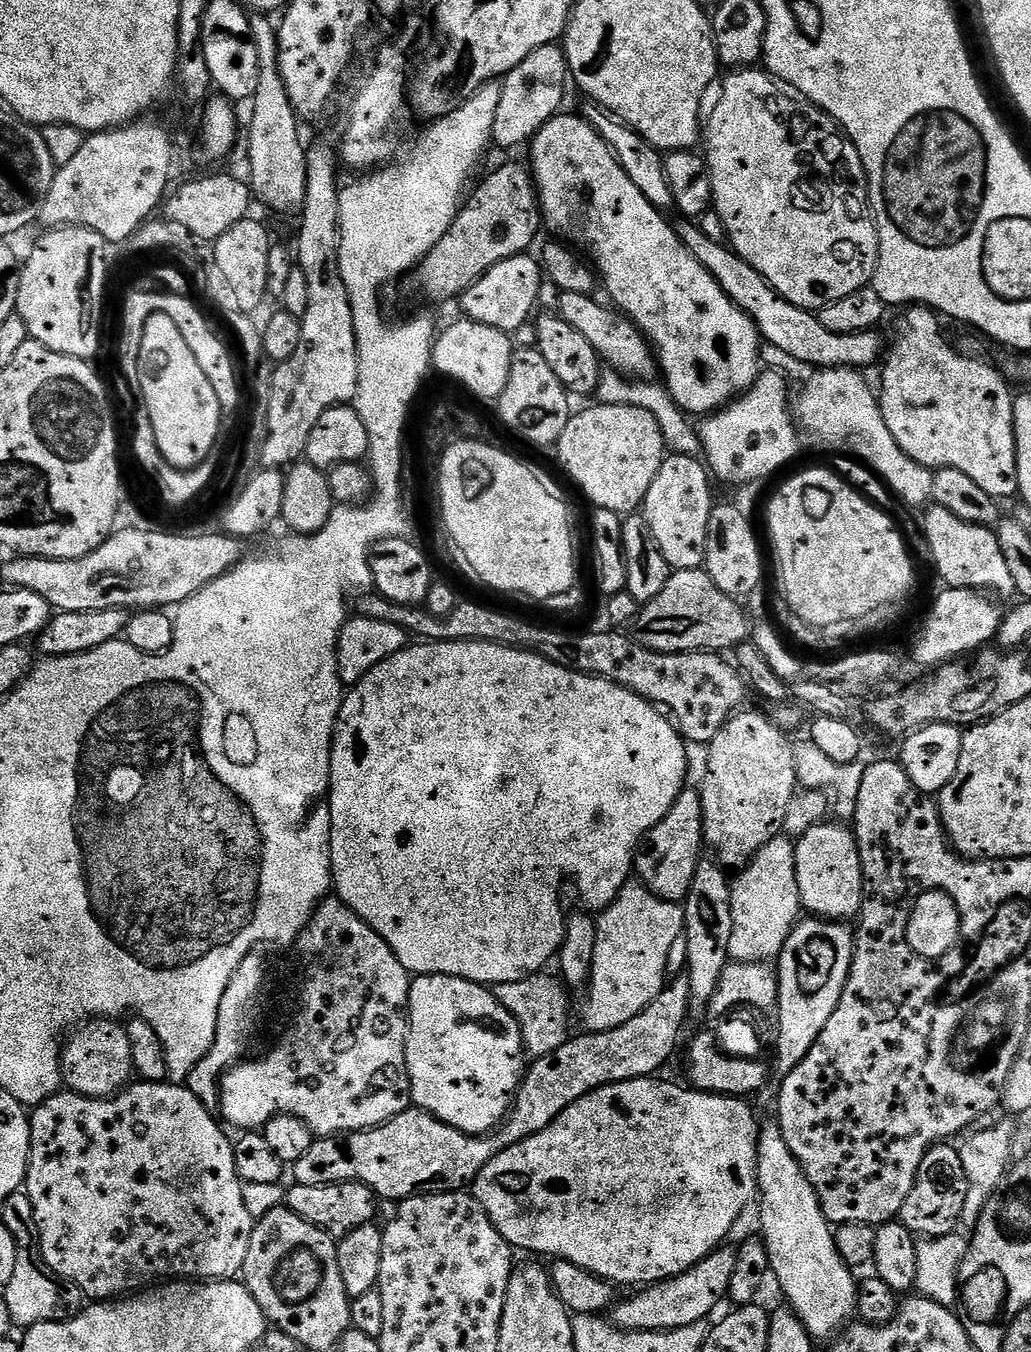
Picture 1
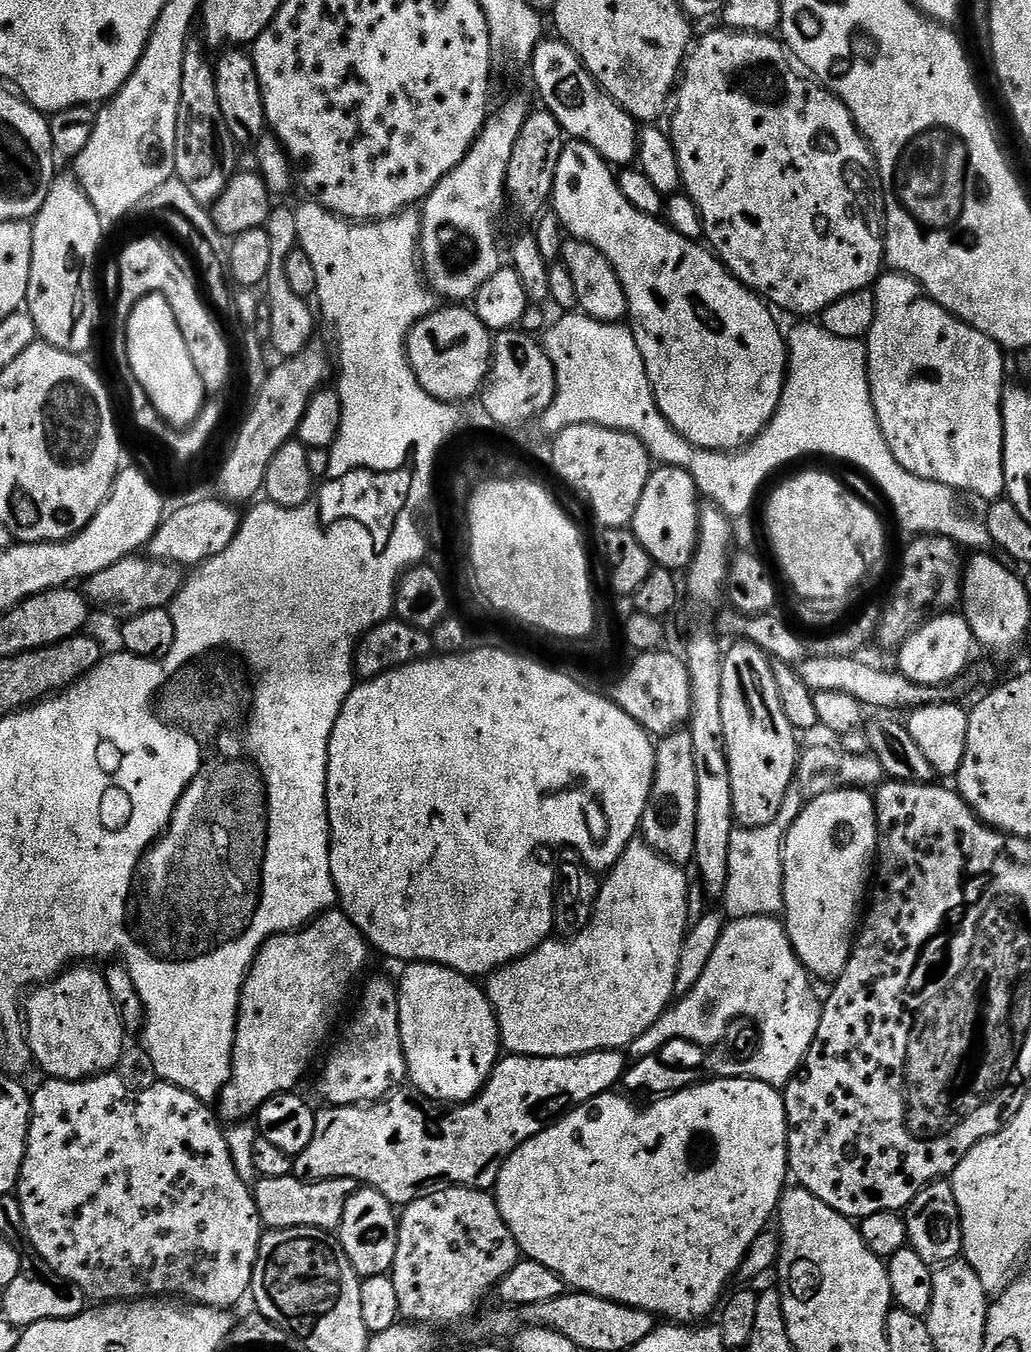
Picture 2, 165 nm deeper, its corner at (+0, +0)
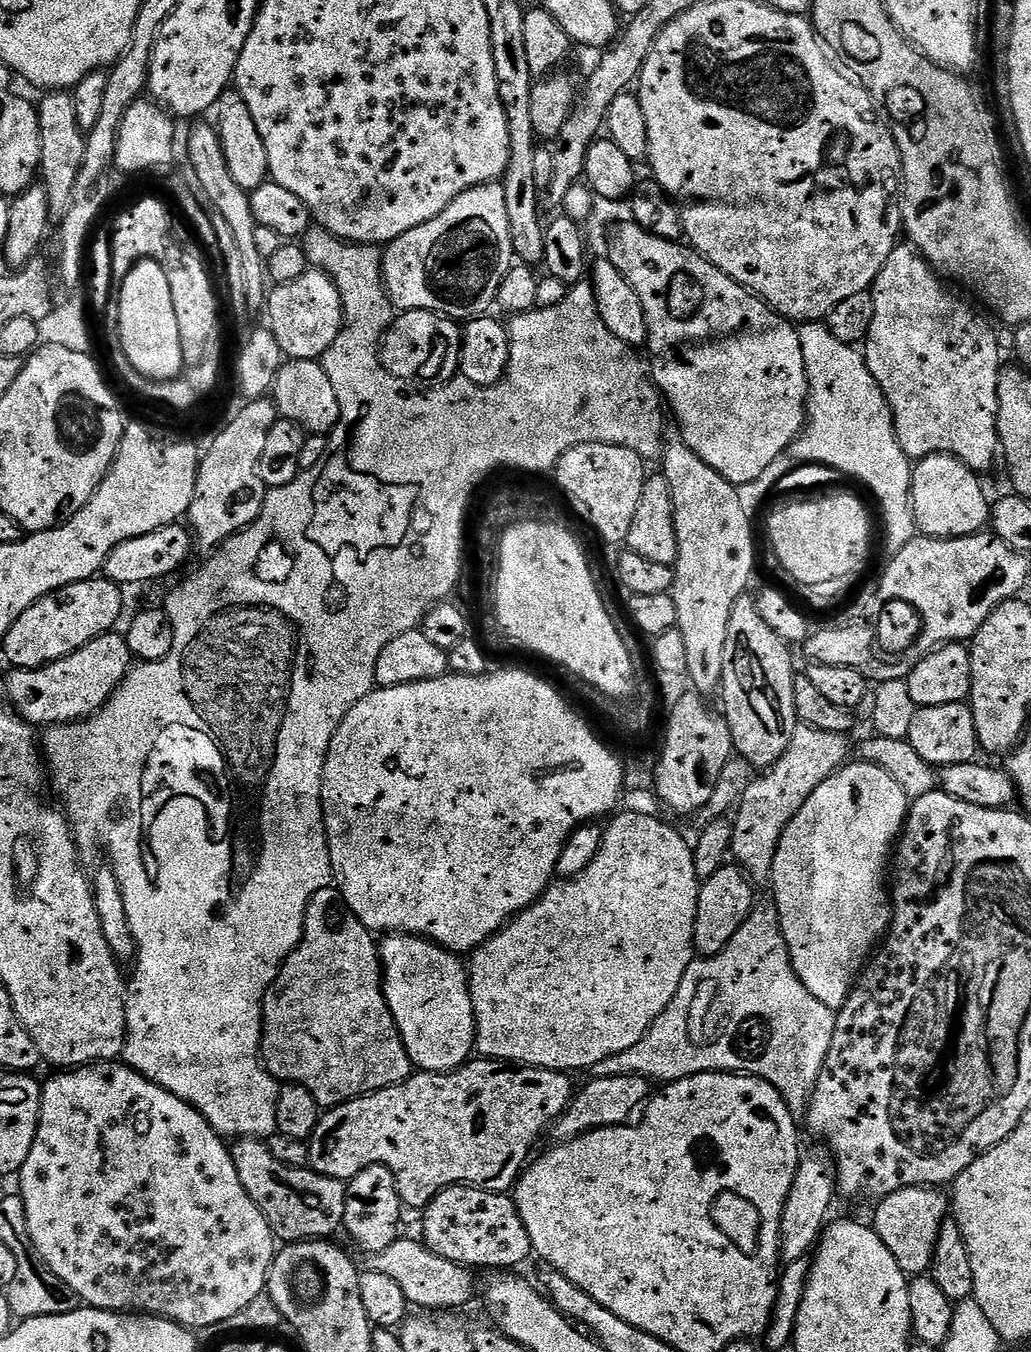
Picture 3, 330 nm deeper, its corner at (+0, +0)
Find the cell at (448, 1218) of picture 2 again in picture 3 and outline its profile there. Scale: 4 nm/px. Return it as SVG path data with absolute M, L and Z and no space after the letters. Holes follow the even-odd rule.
M453 1186L444 1188L423 1209L423 1244L434 1254L450 1258L473 1270L512 1270L515 1264L533 1255L530 1234L522 1226L515 1199L503 1192L488 1192L485 1188Z

